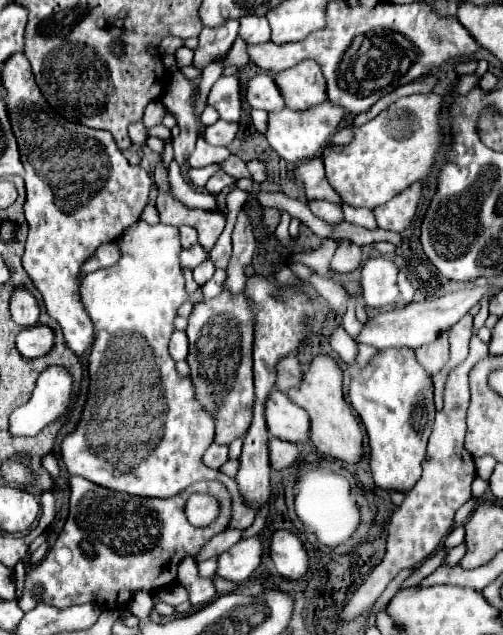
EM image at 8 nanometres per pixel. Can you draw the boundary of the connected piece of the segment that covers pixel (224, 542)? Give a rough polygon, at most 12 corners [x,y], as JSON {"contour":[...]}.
{"contour":[[229,528],[207,542],[195,560],[207,560],[229,550],[243,530]]}

